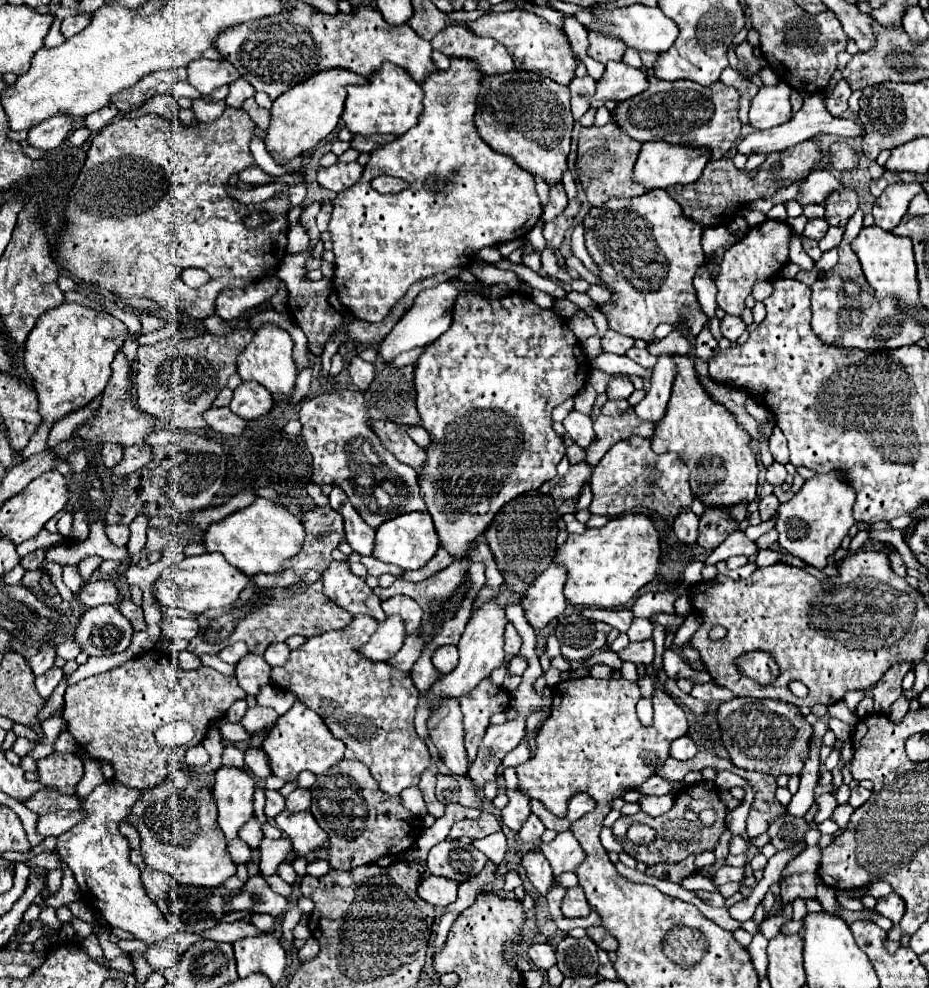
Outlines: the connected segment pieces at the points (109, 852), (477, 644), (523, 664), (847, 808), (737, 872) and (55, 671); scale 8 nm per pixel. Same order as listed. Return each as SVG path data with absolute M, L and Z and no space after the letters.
M117 779L101 783L83 801L83 807L89 809L85 823L79 823L71 831L59 835L57 851L61 859L71 867L81 897L87 899L87 907L97 911L111 927L129 931L135 939L151 945L171 933L169 923L167 919L163 919L159 907L145 893L141 869L129 859L129 839L119 831L119 825L131 813L131 807L139 799L139 795L141 791L121 785Z
M485 603L471 615L471 619L465 627L465 633L461 635L461 641L457 643L457 647L459 647L457 667L451 673L437 679L425 695L431 711L437 711L439 703L443 703L447 699L461 699L463 695L469 695L483 679L487 679L491 675L491 671L495 667L503 665L503 661L505 661L505 651L503 651L503 627L505 627L505 623L507 623L505 609L495 605L495 603Z
M515 655L509 659L507 663L507 673L509 675L523 675L523 671L527 669L527 661L523 655Z
M845 803L845 805L837 805L837 809L833 811L833 819L837 821L837 825L839 825L839 831L843 831L845 827L847 827L847 823L849 823L849 817L853 815L853 807L849 805L849 803Z
M723 865L723 867L713 875L715 885L725 885L725 883L729 883L729 881L741 883L743 879L745 879L745 867L731 867L731 865Z
M51 667L51 671L47 671L47 675L41 675L35 679L35 687L39 691L39 695L43 699L51 697L51 693L55 691L55 687L59 685L59 681L63 679L63 671L59 667Z

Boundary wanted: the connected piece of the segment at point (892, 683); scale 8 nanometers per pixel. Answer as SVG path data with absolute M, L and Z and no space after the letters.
M895 663L887 669L883 679L873 687L873 699L875 699L875 713L887 713L891 703L903 693L901 681L905 673L911 669L911 663Z

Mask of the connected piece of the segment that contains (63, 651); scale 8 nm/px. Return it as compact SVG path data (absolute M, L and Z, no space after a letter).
M67 639L67 641L63 641L63 643L57 645L57 655L63 657L65 661L75 659L79 653L81 653L81 649L79 649L79 645L73 643L73 639Z

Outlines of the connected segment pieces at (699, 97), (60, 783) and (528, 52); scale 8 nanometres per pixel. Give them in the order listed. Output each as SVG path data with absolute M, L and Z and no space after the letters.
M649 75L649 89L641 95L635 95L627 101L617 103L611 111L611 123L615 123L623 133L631 135L631 139L639 143L647 141L665 141L671 145L691 145L691 147L705 147L711 151L711 159L721 159L733 147L733 143L741 135L741 121L737 119L739 113L739 91L723 81L715 81L711 87L703 87L695 81L663 81Z
M51 753L37 761L39 783L55 785L61 793L71 795L83 775L83 763L75 753Z
M507 11L507 13L493 13L493 15L481 15L477 21L467 23L471 31L475 31L481 37L493 37L501 41L509 53L515 59L517 69L525 69L531 73L537 73L541 77L551 77L557 83L569 85L569 81L575 77L575 59L567 45L565 35L551 23L547 23L543 17L527 11Z

